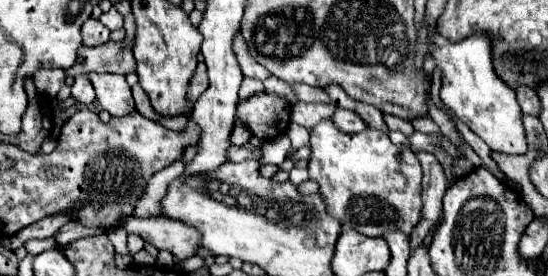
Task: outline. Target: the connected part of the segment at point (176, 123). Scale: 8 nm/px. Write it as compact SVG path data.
M155 114L155 120L165 126L165 128L173 128L175 132L177 130L185 130L185 126L189 124L189 118L187 116L175 116L175 118L163 118L163 116L157 116Z

